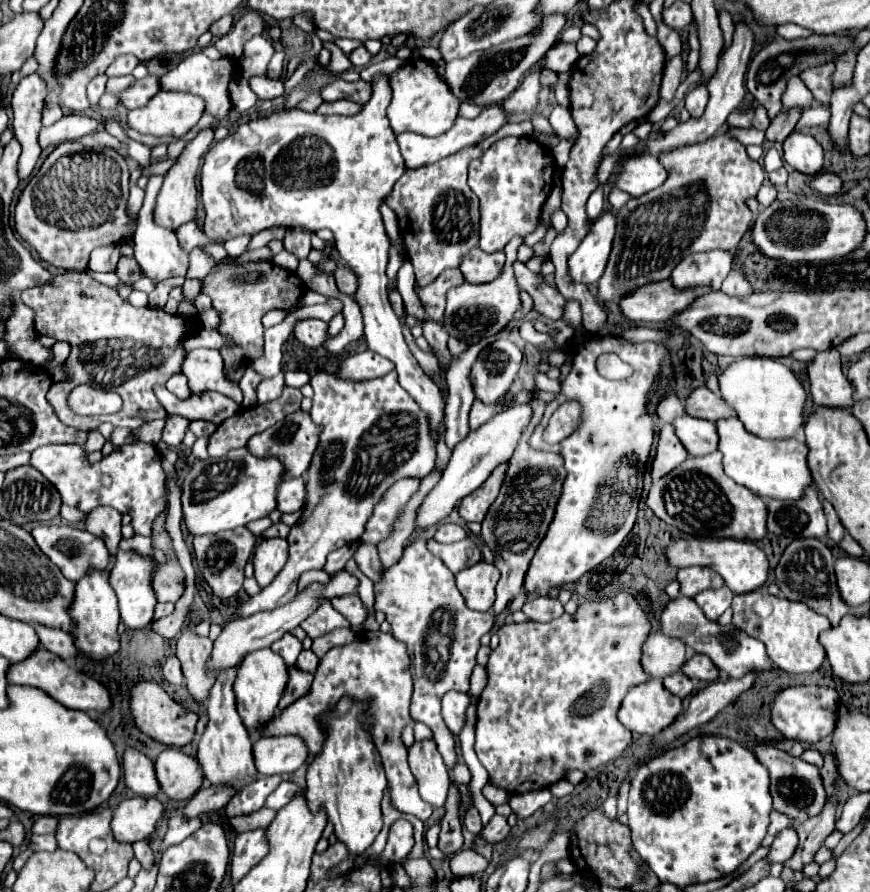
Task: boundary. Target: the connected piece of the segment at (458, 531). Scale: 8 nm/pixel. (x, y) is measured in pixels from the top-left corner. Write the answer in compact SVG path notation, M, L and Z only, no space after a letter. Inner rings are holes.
M440 523L438 531L434 535L434 539L438 543L456 543L456 541L462 541L466 537L468 537L468 531L460 525L454 525L454 523Z

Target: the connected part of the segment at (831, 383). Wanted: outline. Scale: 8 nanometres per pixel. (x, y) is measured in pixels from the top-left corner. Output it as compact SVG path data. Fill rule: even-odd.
M828 349L808 361L808 381L812 401L826 407L852 407L852 387L842 373L840 353Z

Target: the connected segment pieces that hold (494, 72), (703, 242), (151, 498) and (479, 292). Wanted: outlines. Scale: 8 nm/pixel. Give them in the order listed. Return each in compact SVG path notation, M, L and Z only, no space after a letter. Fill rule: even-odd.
M550 13L544 17L544 25L538 31L532 31L518 39L500 43L492 49L472 53L470 57L464 57L464 59L452 59L446 63L446 69L444 69L446 83L450 85L452 93L456 93L456 97L460 97L460 101L478 103L480 107L500 103L518 87L522 77L530 69L534 69L538 61L542 61L546 51L556 43L560 33L564 31L566 23L568 23L566 13Z
M718 133L716 137L710 137L708 141L694 143L694 145L682 145L676 149L670 149L666 153L658 155L658 161L668 171L666 183L662 183L658 189L652 189L644 193L642 197L630 199L622 209L616 211L616 235L612 243L612 253L608 257L608 265L598 281L598 299L604 303L610 303L614 299L624 297L626 293L656 283L662 279L670 279L672 269L688 255L708 249L724 249L734 251L742 239L742 235L752 225L752 211L746 205L746 199L756 197L762 181L764 181L764 169L760 163L746 157L744 145L730 139L726 133Z
M148 443L122 445L108 457L104 457L100 463L94 463L94 477L90 475L92 473L90 469L80 469L82 471L80 479L66 483L60 483L60 445L46 445L36 449L32 453L30 463L60 491L62 503L66 503L61 506L60 517L69 522L85 520L84 513L90 513L96 507L114 507L116 511L132 517L132 527L138 535L150 537L154 519L166 509L166 483L164 483L166 475L162 471L160 451L156 445Z
M514 237L504 253L506 253L506 265L504 271L498 279L484 283L484 285L472 285L472 283L462 283L458 287L452 287L446 295L446 311L444 311L444 327L448 331L454 331L454 337L458 339L478 339L484 335L496 335L510 319L512 315L520 309L520 297L518 297L518 283L514 277L514 261L516 261L516 251L524 243L522 237Z

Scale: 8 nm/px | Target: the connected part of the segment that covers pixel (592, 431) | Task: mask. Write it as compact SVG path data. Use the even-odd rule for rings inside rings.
M590 337L576 341L574 365L562 381L562 391L548 403L548 409L530 439L530 445L540 449L542 433L552 413L568 401L582 405L578 429L556 447L566 461L568 475L552 525L524 577L524 591L528 597L546 597L554 587L578 581L586 571L608 559L632 529L642 493L644 463L648 461L654 441L654 427L652 417L646 413L646 401L650 387L658 381L660 363L664 359L668 359L668 351L656 343L630 345L618 337L600 343L594 343ZM602 353L616 353L624 363L634 367L634 373L624 381L602 379L596 371L596 357Z

